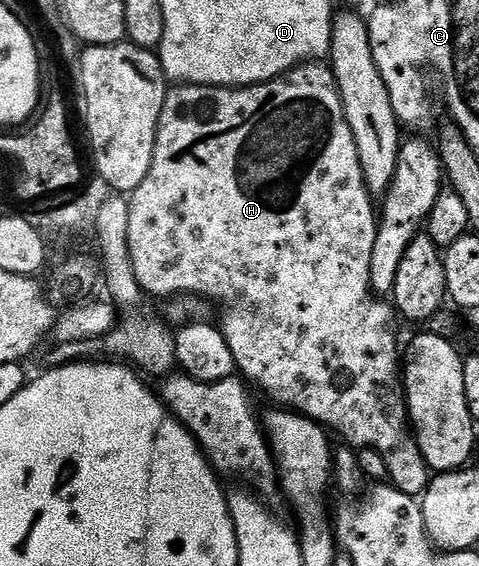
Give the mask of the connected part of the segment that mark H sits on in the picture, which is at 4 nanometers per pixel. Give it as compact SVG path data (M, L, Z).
M322 61L304 62L302 66L294 66L281 76L259 82L256 86L232 88L175 84L163 95L149 172L139 187L129 194L127 248L135 279L144 295L194 296L212 303L220 302L224 306L221 331L238 373L252 387L255 385L257 389L264 390L280 407L290 408L304 418L322 424L328 431L336 430L343 437L341 439L352 447L375 450L385 460L390 485L402 494L419 496L427 489L429 469L416 446L416 439L409 433L408 409L401 385L401 350L395 347L395 334L390 330L393 310L371 289L371 253L377 229L377 212L371 208L371 201L357 160L357 144L343 111L339 90L335 87L335 75Z

